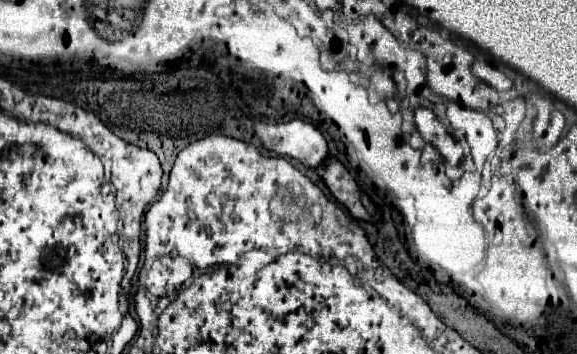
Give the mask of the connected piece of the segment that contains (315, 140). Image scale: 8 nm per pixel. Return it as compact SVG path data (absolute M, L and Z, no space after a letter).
M291 120L287 124L255 124L255 136L267 150L279 156L291 156L305 166L315 168L327 158L327 142L321 132L303 120Z

